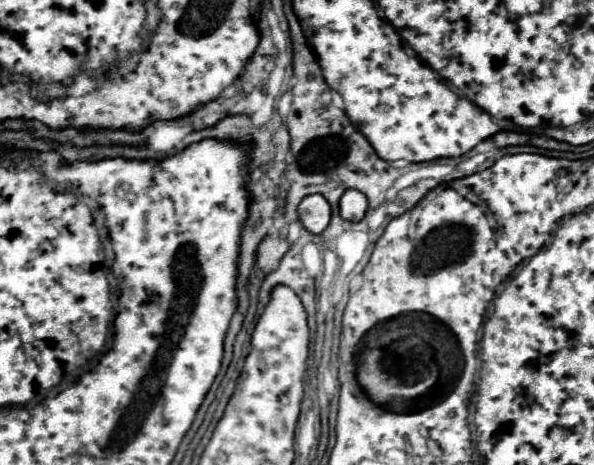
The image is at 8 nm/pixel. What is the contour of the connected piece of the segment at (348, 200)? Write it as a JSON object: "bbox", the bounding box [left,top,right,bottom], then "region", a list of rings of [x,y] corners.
{"bbox":[339,190,367,222],"region":[[[349,190],[349,192],[345,192],[341,196],[339,208],[341,208],[341,216],[345,220],[359,222],[365,216],[365,212],[367,212],[367,198],[361,192],[357,192],[357,190]]]}

